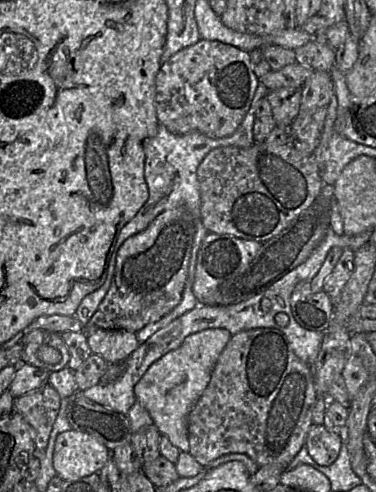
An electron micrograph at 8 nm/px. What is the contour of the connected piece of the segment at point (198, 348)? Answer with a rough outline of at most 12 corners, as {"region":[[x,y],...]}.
{"region":[[232,334],[187,336],[134,386],[162,436],[189,452],[188,416]]}

